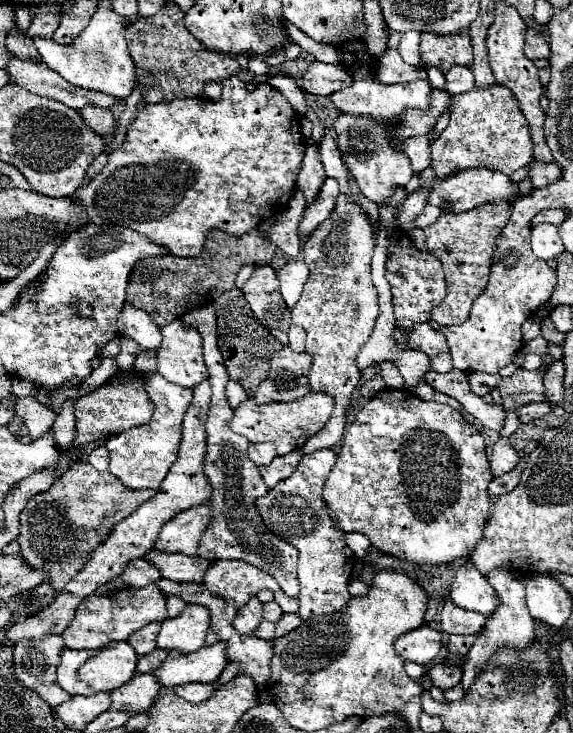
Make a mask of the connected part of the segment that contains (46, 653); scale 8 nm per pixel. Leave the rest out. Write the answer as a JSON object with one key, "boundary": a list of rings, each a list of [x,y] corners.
{"boundary":[[[47,635],[45,639],[21,639],[13,647],[13,663],[19,681],[37,691],[49,705],[69,701],[71,695],[57,685],[55,669],[61,661],[65,643],[61,635]]]}

